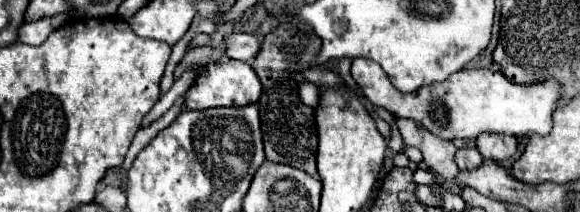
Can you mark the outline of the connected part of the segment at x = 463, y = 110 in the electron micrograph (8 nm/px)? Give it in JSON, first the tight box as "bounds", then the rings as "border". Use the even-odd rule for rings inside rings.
{"bounds":[352,57,560,139],"border":[[[356,57],[352,61],[352,77],[372,105],[384,107],[396,117],[414,119],[442,139],[476,139],[484,131],[516,137],[532,133],[548,135],[552,129],[552,111],[560,99],[560,85],[554,81],[516,85],[500,71],[490,69],[462,69],[442,83],[424,85],[414,93],[400,93],[376,61]]]}

